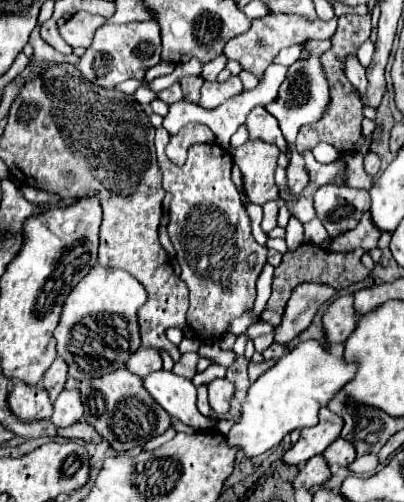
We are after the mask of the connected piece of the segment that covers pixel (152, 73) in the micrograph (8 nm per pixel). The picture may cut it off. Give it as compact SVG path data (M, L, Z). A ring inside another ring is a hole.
M159 62L155 68L147 70L145 80L151 82L151 80L157 78L157 76L167 76L167 74L171 74L171 70L175 70L175 64L171 64L171 62Z

